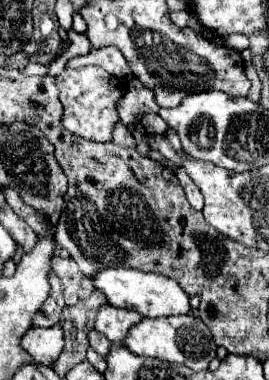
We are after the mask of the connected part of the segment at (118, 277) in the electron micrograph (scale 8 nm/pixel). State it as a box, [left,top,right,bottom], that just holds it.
[92,266,190,318]

